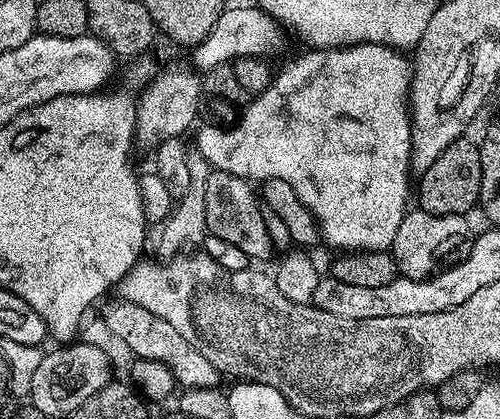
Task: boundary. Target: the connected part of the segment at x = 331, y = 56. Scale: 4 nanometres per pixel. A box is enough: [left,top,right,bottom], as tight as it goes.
[194,45,412,251]

